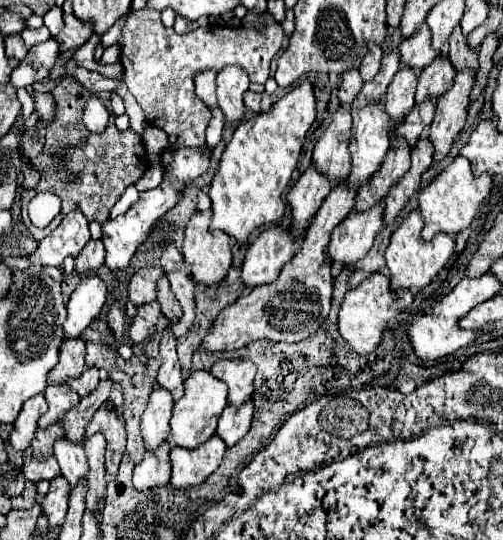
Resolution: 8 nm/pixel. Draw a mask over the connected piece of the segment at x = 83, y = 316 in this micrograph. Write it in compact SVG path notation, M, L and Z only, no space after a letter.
M97 275L81 279L77 289L71 293L67 303L67 319L63 323L63 339L79 337L89 323L101 313L107 299L107 287Z

